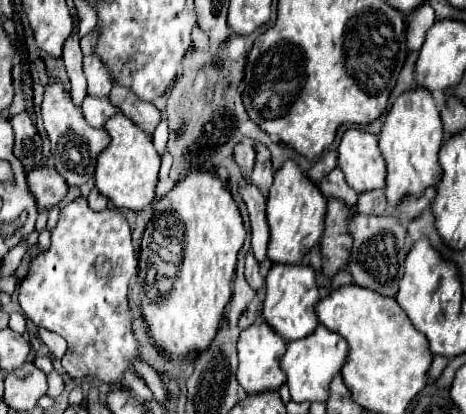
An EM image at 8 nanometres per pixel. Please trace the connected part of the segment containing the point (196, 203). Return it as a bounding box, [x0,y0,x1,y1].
[142,172,246,358]

